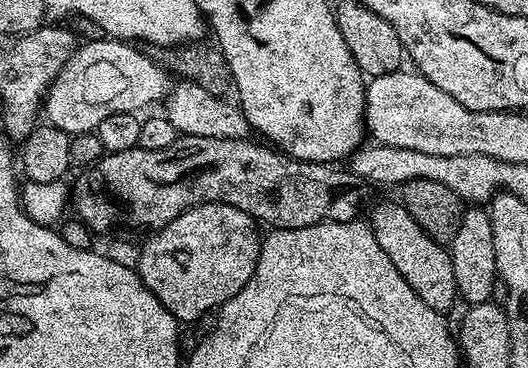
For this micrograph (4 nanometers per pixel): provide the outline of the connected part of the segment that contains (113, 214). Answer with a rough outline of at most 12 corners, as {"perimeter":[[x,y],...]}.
{"perimeter":[[249,138],[105,154],[71,184],[97,236],[203,203],[272,229],[351,223],[343,166]]}

